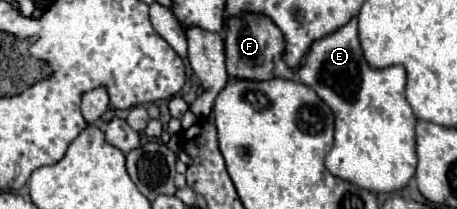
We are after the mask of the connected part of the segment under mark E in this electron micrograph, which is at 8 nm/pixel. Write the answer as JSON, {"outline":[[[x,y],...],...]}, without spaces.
{"outline":[[[356,18],[336,32],[312,42],[300,62],[298,78],[310,86],[334,112],[334,146],[326,154],[326,168],[364,190],[396,192],[402,190],[416,172],[414,124],[416,116],[406,102],[404,66],[374,70],[360,48]]]}

